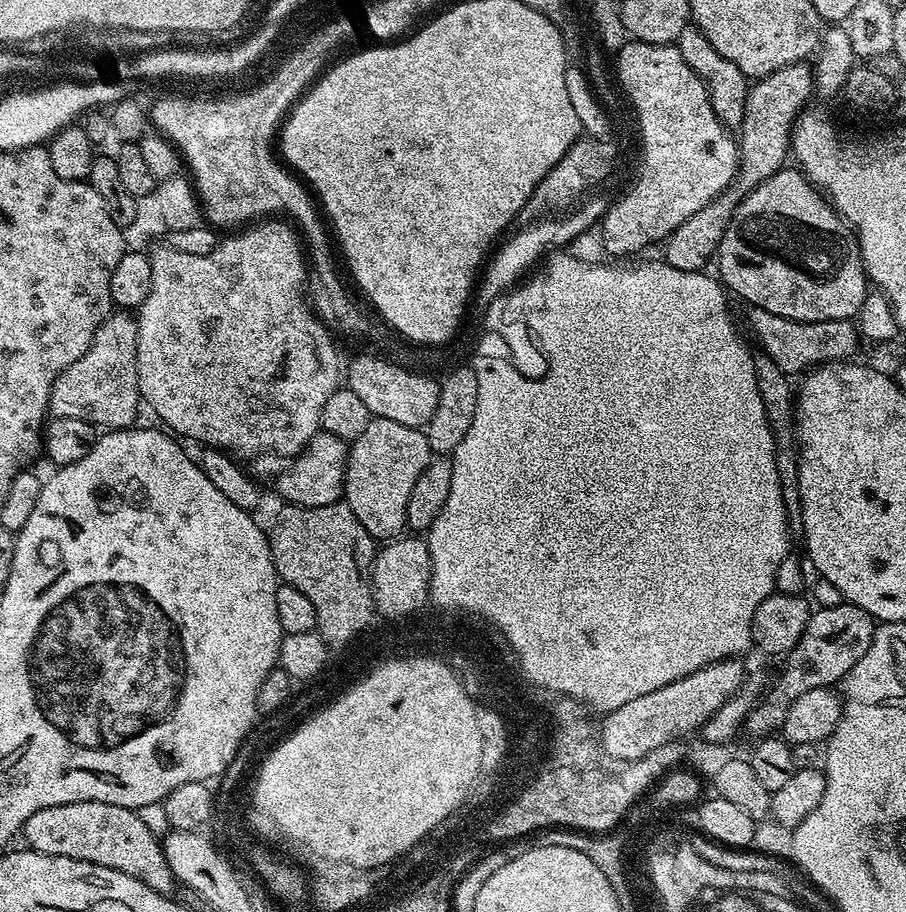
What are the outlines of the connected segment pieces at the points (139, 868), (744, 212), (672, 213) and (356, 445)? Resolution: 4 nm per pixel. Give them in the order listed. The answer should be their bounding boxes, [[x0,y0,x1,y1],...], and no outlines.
[[22,800,178,896],[714,166,870,322],[599,39,738,258],[343,418,433,542]]

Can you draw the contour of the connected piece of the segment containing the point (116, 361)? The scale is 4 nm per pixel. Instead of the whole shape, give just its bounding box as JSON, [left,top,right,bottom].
[48,311,142,430]

